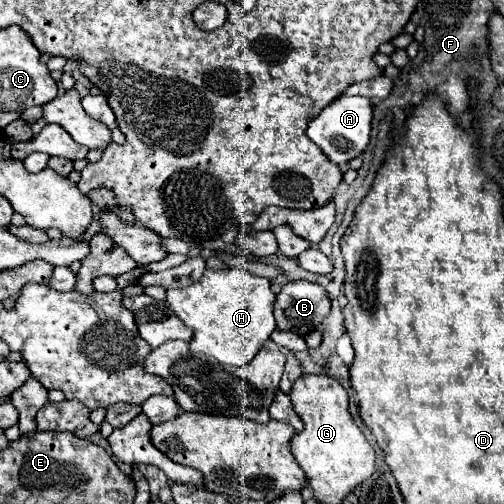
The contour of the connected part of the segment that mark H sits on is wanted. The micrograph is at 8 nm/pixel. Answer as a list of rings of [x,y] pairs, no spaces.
[[[242,268],[230,270],[208,270],[202,280],[186,288],[168,290],[166,302],[176,312],[176,316],[192,328],[192,340],[188,342],[190,352],[206,354],[222,364],[246,366],[276,330],[274,320],[274,292],[270,290],[270,280],[250,274]]]

